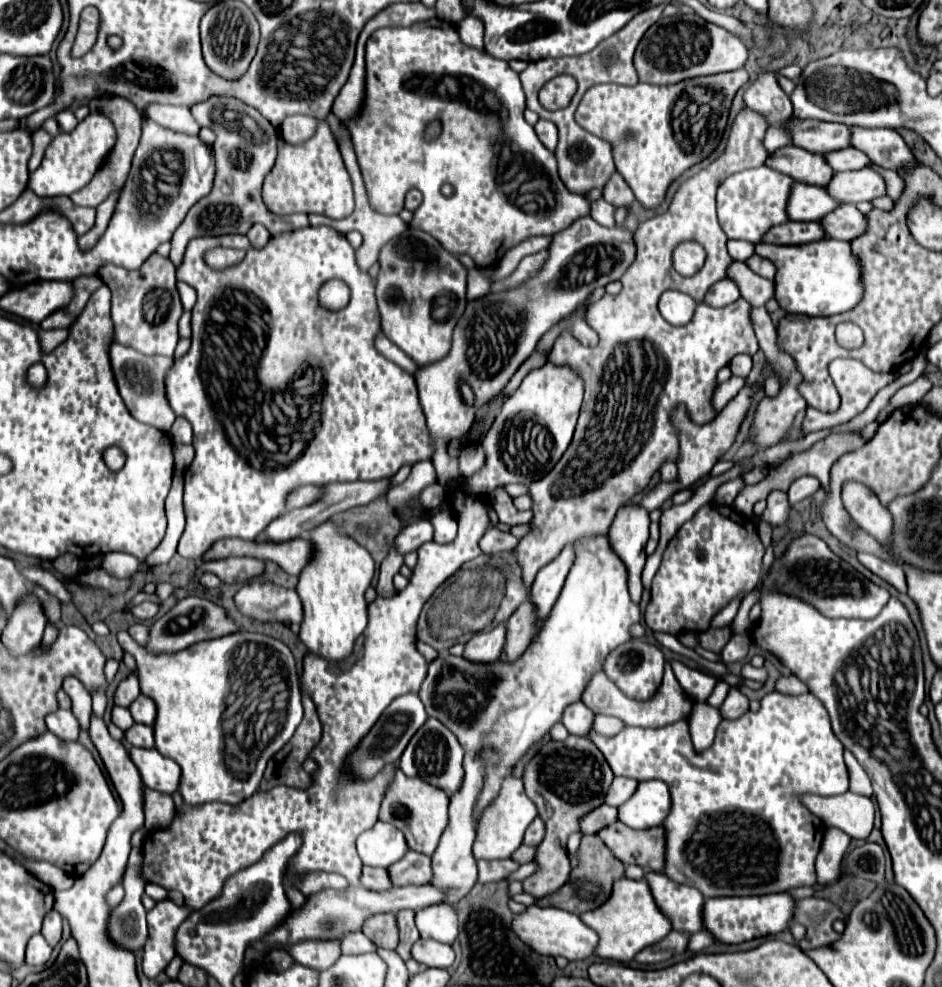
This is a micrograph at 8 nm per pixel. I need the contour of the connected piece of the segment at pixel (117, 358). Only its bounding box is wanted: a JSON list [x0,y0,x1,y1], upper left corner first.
[111,344,175,430]

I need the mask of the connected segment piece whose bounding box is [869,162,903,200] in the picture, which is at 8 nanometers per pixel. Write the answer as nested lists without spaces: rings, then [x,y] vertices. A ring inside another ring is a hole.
[[[869,162],[869,168],[873,168],[875,172],[881,170],[883,180],[885,180],[885,186],[887,186],[887,194],[889,194],[889,198],[891,198],[891,200],[897,200],[897,196],[901,196],[901,188],[903,188],[903,180],[897,176],[897,172],[893,172],[893,170],[885,170],[885,168],[881,168],[881,166],[873,164],[873,162]]]

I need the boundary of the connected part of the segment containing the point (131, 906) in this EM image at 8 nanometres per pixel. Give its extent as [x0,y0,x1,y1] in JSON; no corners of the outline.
[107,846,149,952]

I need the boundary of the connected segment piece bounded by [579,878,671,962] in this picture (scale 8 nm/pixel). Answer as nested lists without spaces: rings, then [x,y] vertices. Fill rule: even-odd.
[[[629,878],[617,880],[613,884],[609,900],[595,910],[579,914],[579,918],[599,936],[593,954],[615,962],[629,962],[645,946],[663,940],[671,932],[671,922],[655,906],[651,890],[645,880],[629,880]]]

